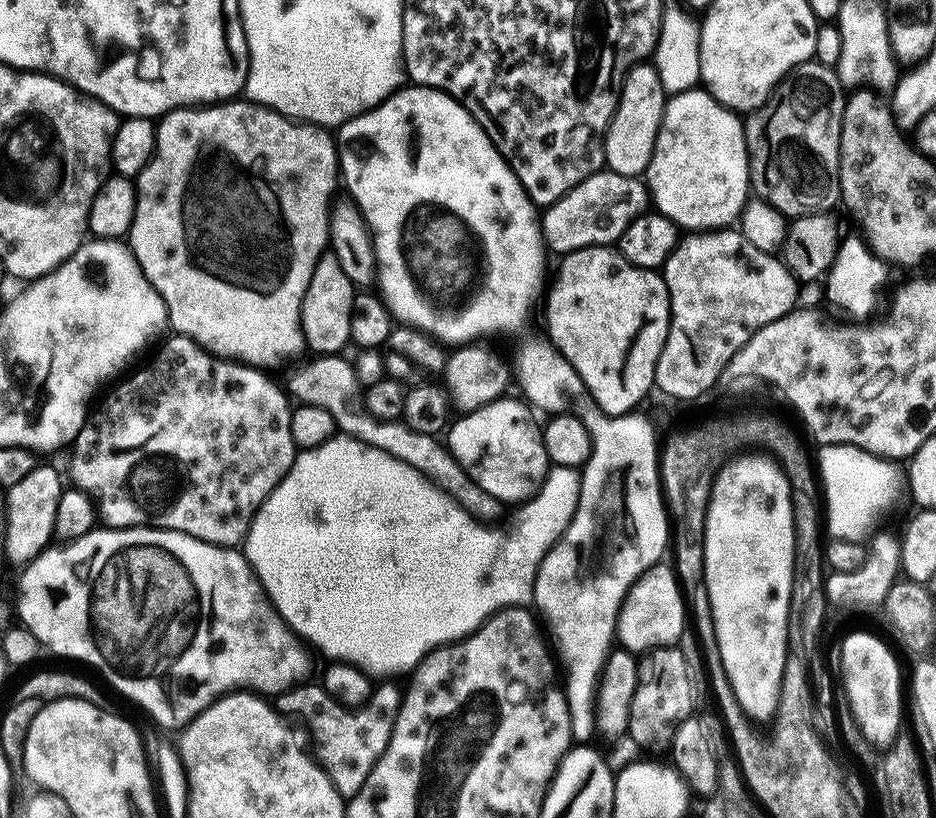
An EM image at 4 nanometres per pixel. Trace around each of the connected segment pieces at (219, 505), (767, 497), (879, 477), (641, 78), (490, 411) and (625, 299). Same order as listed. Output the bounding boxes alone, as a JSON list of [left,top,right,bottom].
[[70,335,298,548],[704,455,796,718],[818,444,906,541],[602,63,666,177],[446,398,550,505],[546,246,672,418]]

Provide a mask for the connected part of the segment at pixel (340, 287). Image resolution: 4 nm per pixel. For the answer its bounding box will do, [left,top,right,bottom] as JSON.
[300,250,357,354]

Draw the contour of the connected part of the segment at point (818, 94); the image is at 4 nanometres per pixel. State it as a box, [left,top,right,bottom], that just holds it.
[744,62,846,218]

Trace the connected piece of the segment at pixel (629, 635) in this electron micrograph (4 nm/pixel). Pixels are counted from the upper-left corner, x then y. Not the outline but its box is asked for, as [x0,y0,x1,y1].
[615,562,686,654]

